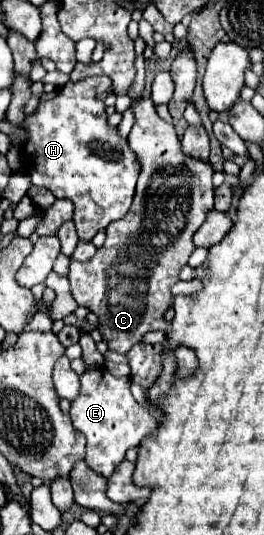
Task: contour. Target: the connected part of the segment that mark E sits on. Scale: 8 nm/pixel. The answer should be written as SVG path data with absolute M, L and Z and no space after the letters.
M98 368L94 372L84 372L80 376L80 384L80 396L70 408L72 426L88 440L86 464L96 474L108 478L124 460L128 448L138 446L146 436L156 432L158 420L132 398L128 376L114 378L110 372L106 372L106 368Z

